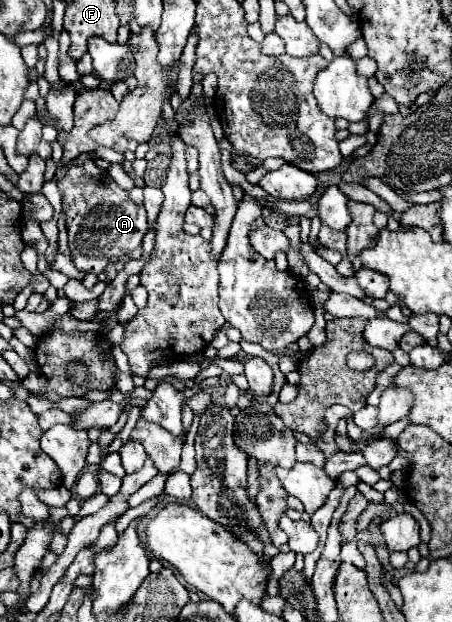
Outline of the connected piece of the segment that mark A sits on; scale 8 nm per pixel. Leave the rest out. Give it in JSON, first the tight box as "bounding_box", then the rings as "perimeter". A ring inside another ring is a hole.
{"bounding_box":[58,159,148,275],"perimeter":[[[91,159],[71,167],[66,177],[58,179],[58,187],[62,191],[62,211],[68,221],[72,261],[80,271],[98,275],[104,271],[112,257],[124,257],[142,243],[142,237],[146,235],[148,229],[146,209],[144,205],[134,203],[130,199],[130,193],[120,189],[116,183],[99,183],[105,178],[105,171],[97,167]],[[66,177],[85,179],[68,181]],[[89,180],[98,183],[79,183]]]}

